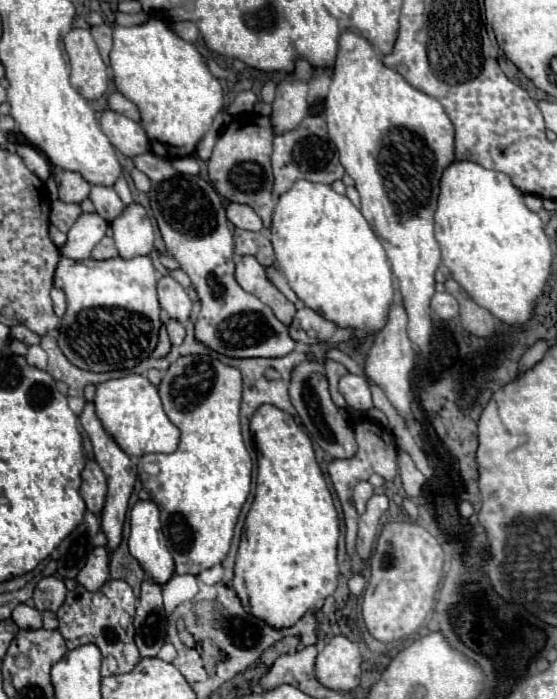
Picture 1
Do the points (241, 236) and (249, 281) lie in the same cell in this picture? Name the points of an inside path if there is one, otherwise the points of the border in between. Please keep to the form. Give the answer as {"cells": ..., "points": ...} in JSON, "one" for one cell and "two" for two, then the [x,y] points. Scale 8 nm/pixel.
{"cells":"two","points":[[235,256],[247,254],[253,255],[266,269]]}

